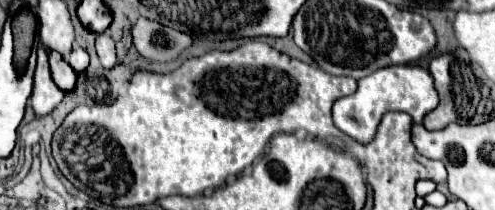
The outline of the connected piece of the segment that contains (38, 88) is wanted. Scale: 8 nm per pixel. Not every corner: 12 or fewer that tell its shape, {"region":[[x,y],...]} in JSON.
{"region":[[37,51],[37,67],[29,105],[35,117],[47,117],[63,101],[47,63]]}

